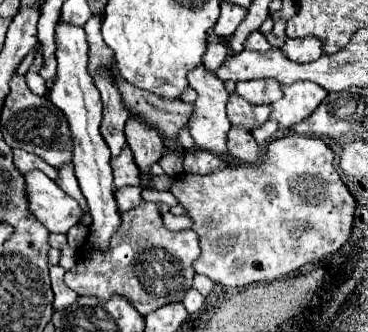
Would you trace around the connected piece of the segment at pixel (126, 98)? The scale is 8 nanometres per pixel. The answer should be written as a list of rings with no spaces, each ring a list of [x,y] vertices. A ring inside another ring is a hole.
[[[121,77],[115,79],[119,81],[119,91],[123,93],[123,103],[127,105],[129,113],[139,113],[139,117],[143,117],[143,121],[151,121],[151,125],[155,125],[161,135],[177,139],[179,129],[191,119],[191,103],[183,103],[179,99],[165,99],[147,93],[135,85],[127,85],[127,81],[123,81]]]

